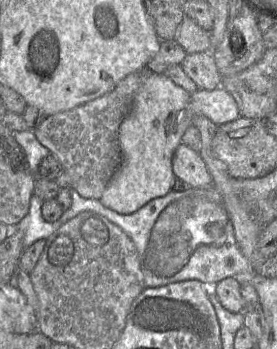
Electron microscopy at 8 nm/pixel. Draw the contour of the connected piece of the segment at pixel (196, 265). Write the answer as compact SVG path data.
M213 185L203 188L188 187L183 191L171 190L165 196L152 199L129 215L119 214L105 207L98 199L84 198L73 188L69 188L69 190L72 197L71 206L55 222L44 220L41 213L44 201L34 194L31 196L28 213L16 225L16 228L23 233L23 249L30 247L37 240L46 240L64 223L79 213L93 211L119 226L133 241L138 253L145 288L159 287L184 280L199 280L205 284L216 284L224 278L234 277L240 273L254 273L255 271L251 262L242 254L237 244L234 227L224 206L223 199Z

